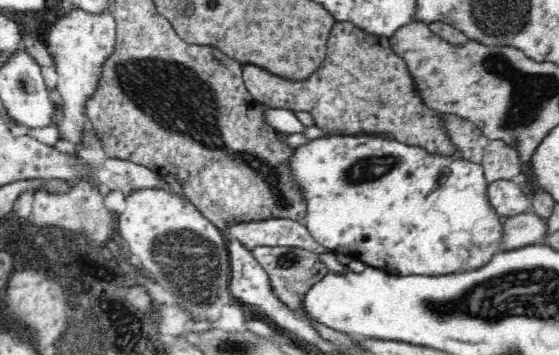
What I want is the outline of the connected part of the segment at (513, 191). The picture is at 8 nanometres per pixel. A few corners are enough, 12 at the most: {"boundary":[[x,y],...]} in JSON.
{"boundary":[[497,180],[487,186],[500,216],[532,212],[519,180]]}

